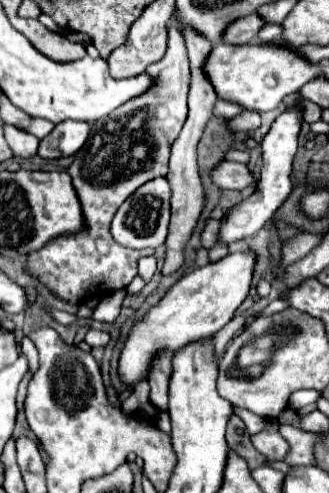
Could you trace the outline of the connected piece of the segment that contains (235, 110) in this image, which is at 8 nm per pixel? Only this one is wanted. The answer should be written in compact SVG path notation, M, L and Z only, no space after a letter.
M217 99L213 114L230 120L244 111L244 108L238 104L233 104L221 99Z

